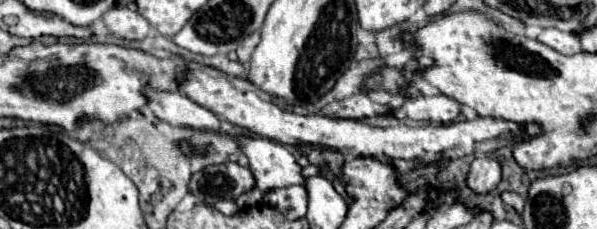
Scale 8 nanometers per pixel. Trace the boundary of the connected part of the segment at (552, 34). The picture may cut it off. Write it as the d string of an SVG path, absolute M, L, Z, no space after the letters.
M543 29L543 33L539 35L539 41L553 47L555 51L559 51L563 55L577 55L581 51L579 35L563 33L559 29Z

